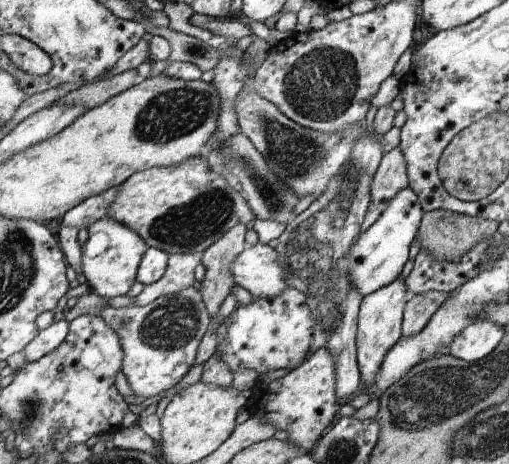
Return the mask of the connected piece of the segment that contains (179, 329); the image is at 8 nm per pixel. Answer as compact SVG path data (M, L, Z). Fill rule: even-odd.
M174 253L169 255L164 276L154 284L145 285L143 291L134 299L130 307L109 307L106 305L100 314L106 324L116 329L121 337L121 344L125 346L124 376L136 396L150 398L160 392L170 390L176 383L180 383L195 364L194 358L198 351L198 344L204 336L209 324L209 311L201 290L194 288L194 270L201 263L202 254Z

